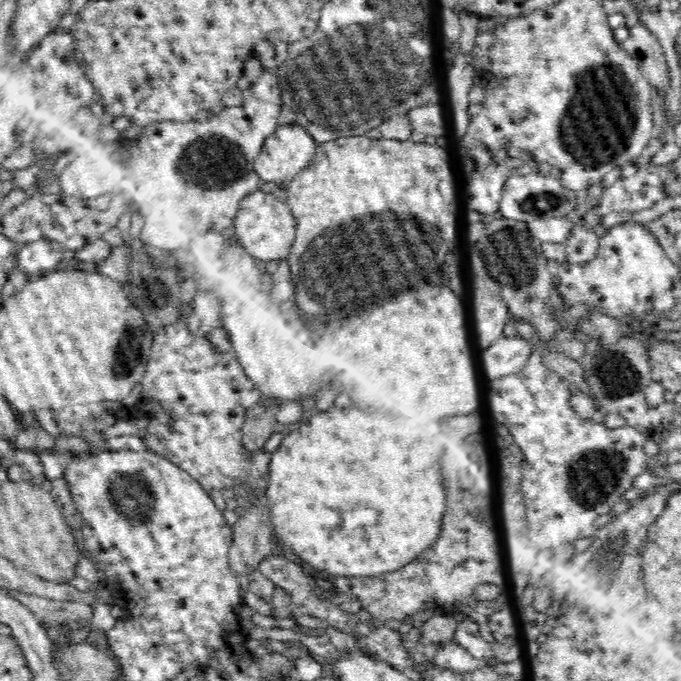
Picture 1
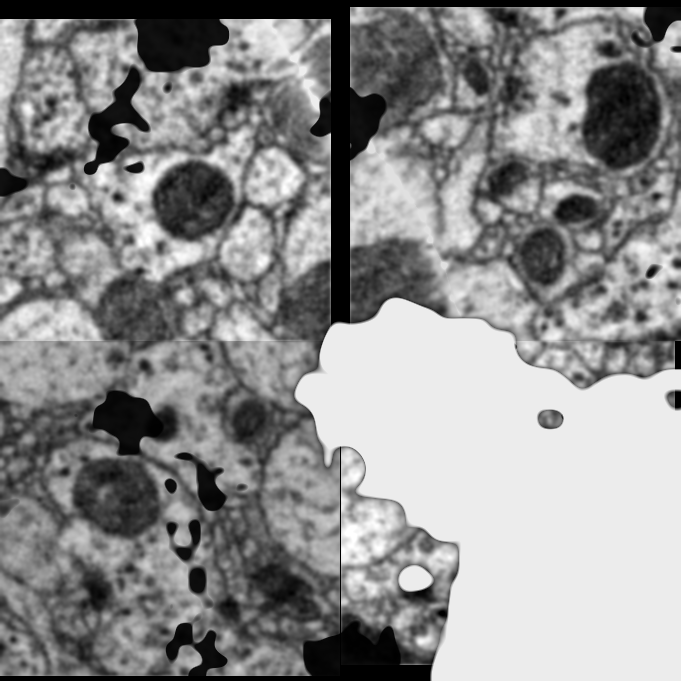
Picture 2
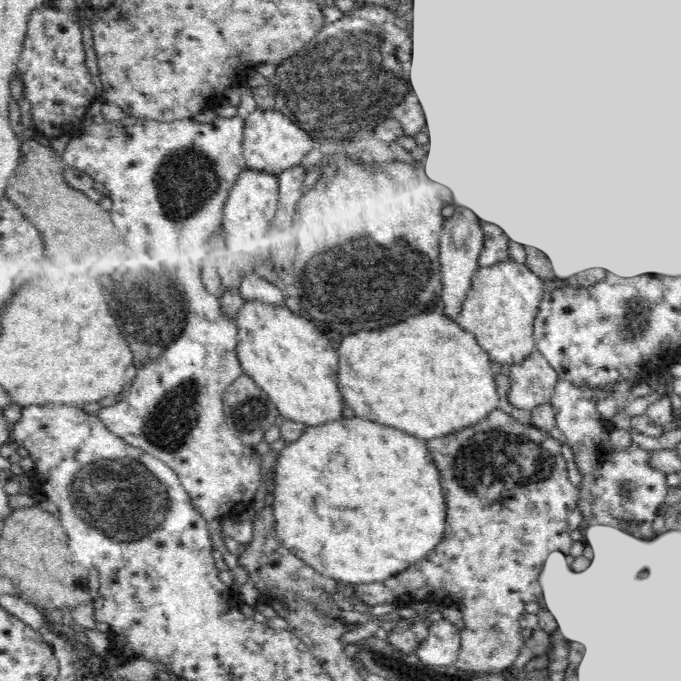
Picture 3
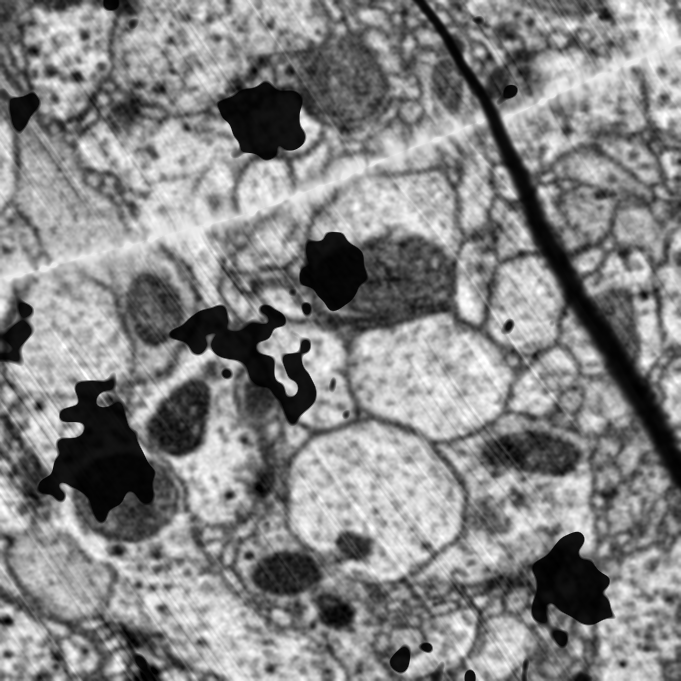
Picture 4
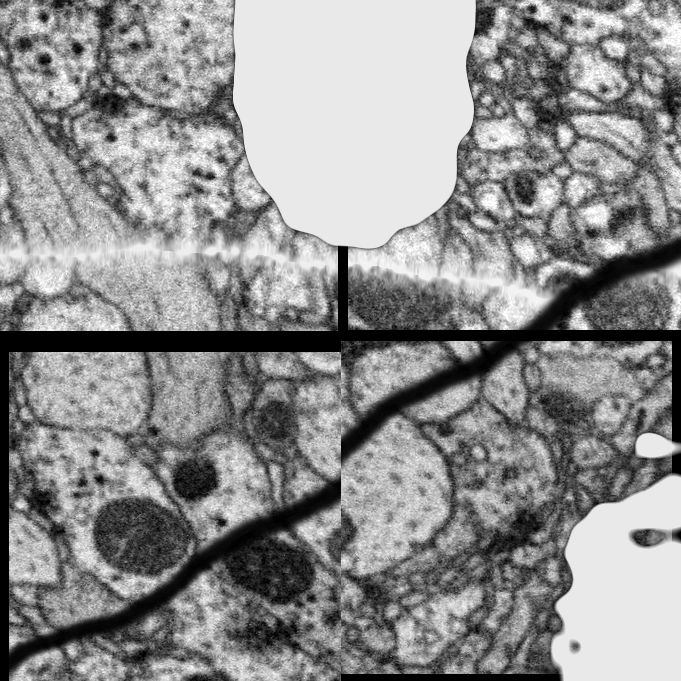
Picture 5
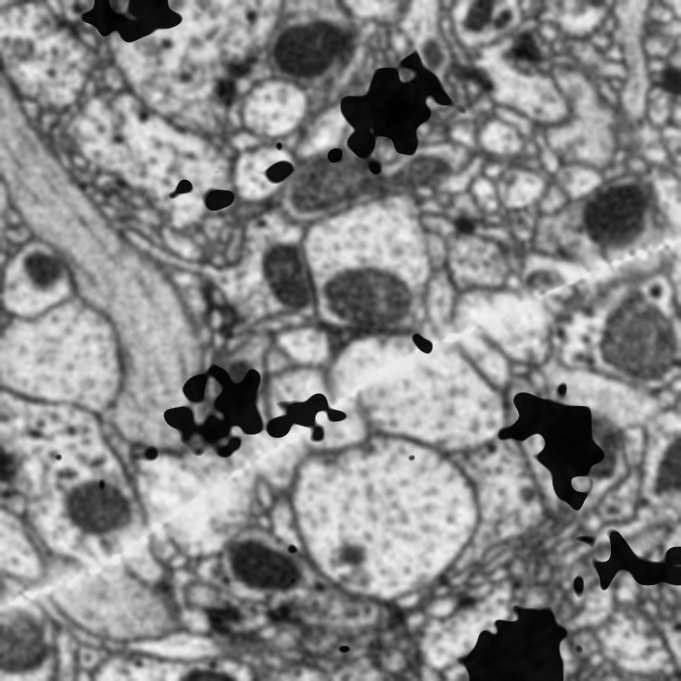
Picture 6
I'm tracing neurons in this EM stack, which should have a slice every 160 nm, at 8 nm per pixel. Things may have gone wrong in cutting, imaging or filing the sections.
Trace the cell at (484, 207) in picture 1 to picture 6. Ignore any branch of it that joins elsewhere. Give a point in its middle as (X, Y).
(518, 188)

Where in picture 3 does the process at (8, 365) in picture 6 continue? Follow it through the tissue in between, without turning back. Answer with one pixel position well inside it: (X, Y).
(58, 345)

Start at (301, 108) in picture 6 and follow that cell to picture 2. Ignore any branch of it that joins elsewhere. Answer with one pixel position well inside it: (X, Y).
(275, 177)

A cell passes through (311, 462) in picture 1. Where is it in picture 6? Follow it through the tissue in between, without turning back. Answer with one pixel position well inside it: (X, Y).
(385, 519)

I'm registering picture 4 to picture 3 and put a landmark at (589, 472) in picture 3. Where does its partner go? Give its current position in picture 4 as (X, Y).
(611, 459)

